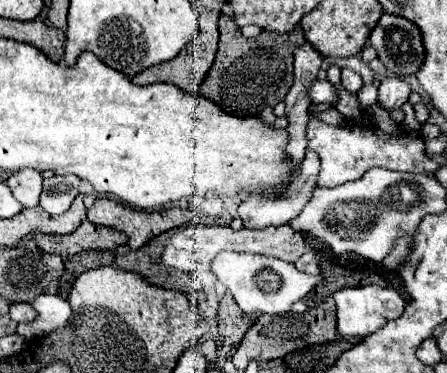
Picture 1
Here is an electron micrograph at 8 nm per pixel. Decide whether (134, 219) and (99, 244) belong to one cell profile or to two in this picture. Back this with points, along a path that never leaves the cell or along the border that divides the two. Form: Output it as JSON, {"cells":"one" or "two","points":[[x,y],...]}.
{"cells":"two","points":[[87,219],[94,224],[120,230],[120,232],[127,236],[128,244]]}

